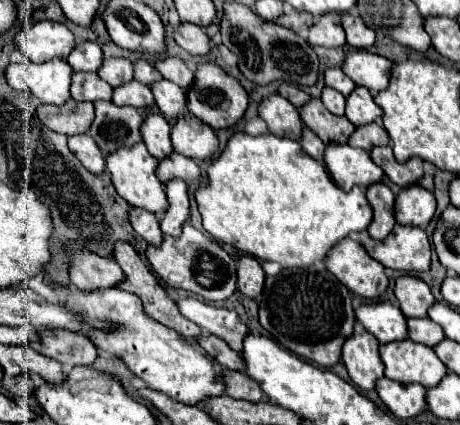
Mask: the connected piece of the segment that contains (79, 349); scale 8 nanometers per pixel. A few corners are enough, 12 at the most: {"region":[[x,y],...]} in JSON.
{"region":[[77,332],[41,336],[33,350],[65,368],[91,366],[99,354]]}

